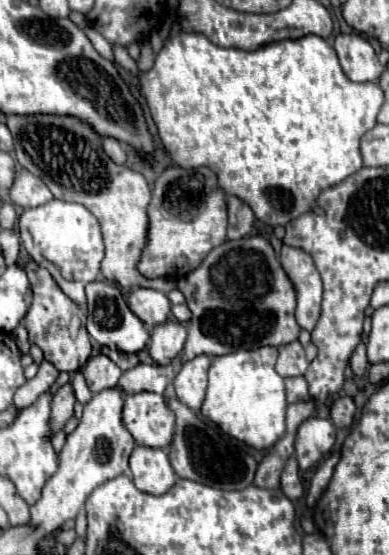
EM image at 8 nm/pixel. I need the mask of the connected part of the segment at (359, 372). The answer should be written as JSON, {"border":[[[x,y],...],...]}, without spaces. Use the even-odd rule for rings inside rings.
{"border":[[[361,342],[356,349],[352,358],[350,358],[350,366],[352,366],[352,372],[356,378],[362,378],[366,374],[366,368],[368,368],[368,360],[366,354],[366,346]]]}

